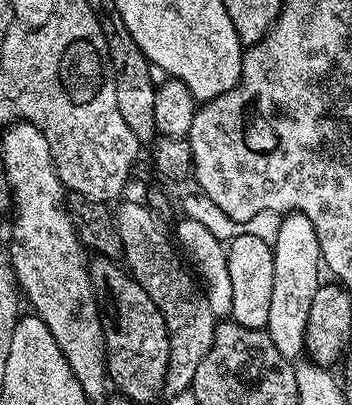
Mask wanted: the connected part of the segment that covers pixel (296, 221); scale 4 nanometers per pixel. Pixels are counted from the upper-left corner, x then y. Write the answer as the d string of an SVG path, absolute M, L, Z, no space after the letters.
M300 214L286 215L280 221L273 249L273 304L269 304L269 320L265 329L273 344L277 344L277 352L281 352L281 356L298 360L305 354L305 324L309 324L309 308L313 308L313 296L317 296L321 285L321 259L315 226Z

